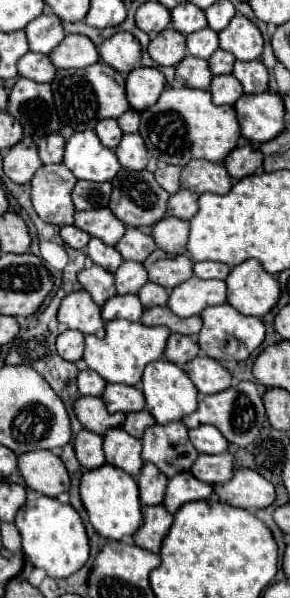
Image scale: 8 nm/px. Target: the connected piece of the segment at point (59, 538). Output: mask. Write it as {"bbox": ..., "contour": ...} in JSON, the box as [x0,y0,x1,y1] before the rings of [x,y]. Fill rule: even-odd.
{"bbox":[16,489,90,579],"contour":[[[28,489],[28,499],[16,513],[16,527],[22,535],[22,549],[32,565],[44,569],[50,577],[64,579],[84,567],[90,557],[90,541],[86,527],[72,505],[64,505],[54,497],[44,497]]]}

